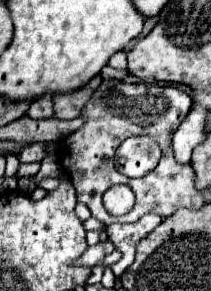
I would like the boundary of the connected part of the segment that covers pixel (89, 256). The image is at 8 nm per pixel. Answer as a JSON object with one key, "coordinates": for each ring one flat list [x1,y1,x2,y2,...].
{"coordinates":[[108,239,108,241,100,241,98,245,94,245,94,247,88,247,86,251,84,251,84,255,75,261,76,265,86,265,86,267,93,268,94,265,104,265,104,257,108,255,108,253,112,253,114,251,114,245,112,245,112,241]]}

